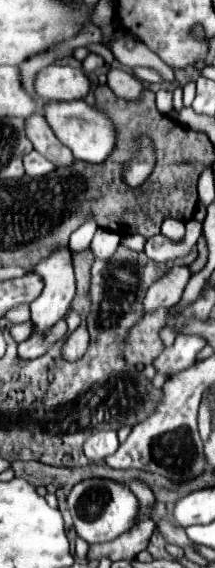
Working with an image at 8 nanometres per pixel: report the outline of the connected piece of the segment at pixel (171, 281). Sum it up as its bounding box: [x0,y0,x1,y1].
[144,267,190,313]

